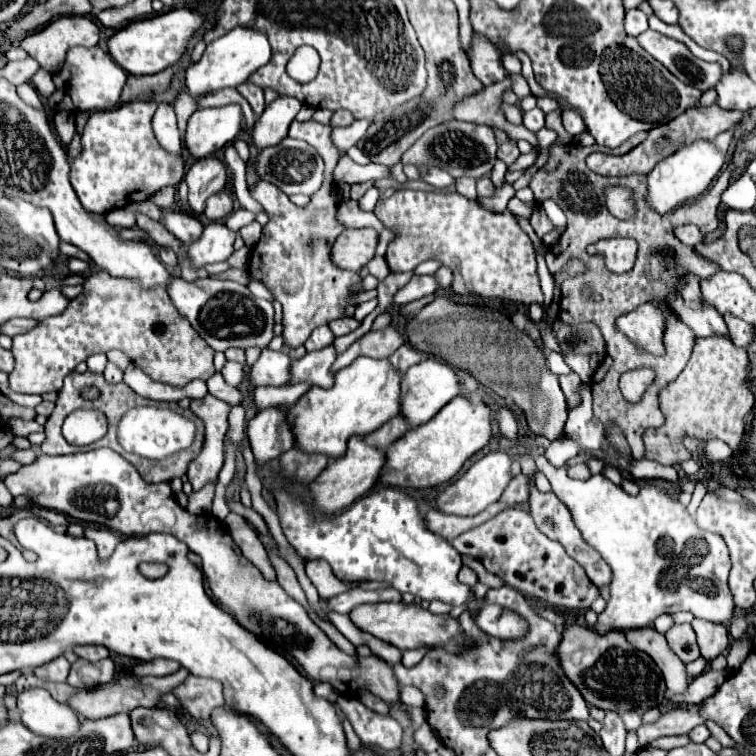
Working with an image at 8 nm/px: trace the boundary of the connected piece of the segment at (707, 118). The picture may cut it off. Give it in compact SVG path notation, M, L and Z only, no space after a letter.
M691 107L685 113L681 113L677 119L655 127L653 131L649 131L649 137L637 145L635 149L631 149L629 153L615 157L615 155L605 155L605 153L591 153L587 157L587 165L591 171L599 173L599 175L631 175L631 173L649 173L661 159L673 155L679 147L683 147L683 143L693 143L695 139L715 139L719 133L735 127L741 121L743 113L741 111L723 111L721 107Z

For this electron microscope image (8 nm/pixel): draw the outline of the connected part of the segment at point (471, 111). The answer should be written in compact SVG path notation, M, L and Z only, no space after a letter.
M505 77L503 81L499 81L495 85L489 85L489 87L483 87L479 93L461 99L459 103L453 105L453 119L471 121L471 123L477 123L477 125L487 125L487 127L493 127L493 129L501 129L515 141L525 139L533 147L539 147L537 135L533 131L529 131L525 127L511 125L503 115L501 99L503 99L503 93L509 91L511 87L513 87L513 81L509 77Z

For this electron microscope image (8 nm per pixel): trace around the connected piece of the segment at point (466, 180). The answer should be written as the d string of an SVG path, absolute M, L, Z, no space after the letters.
M459 177L457 179L457 193L469 197L469 199L477 199L477 191L475 191L475 179L473 177Z

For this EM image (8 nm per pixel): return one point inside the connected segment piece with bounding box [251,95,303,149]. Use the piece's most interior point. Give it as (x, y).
(271, 127)

